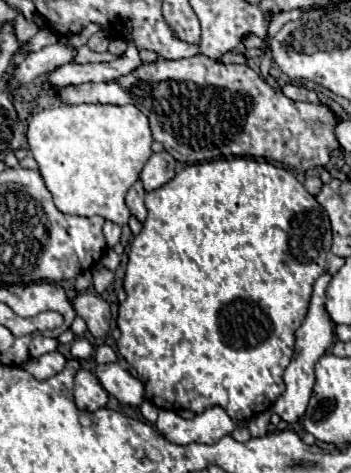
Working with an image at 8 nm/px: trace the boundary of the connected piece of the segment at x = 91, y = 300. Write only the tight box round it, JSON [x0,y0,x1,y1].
[72,292,112,338]

